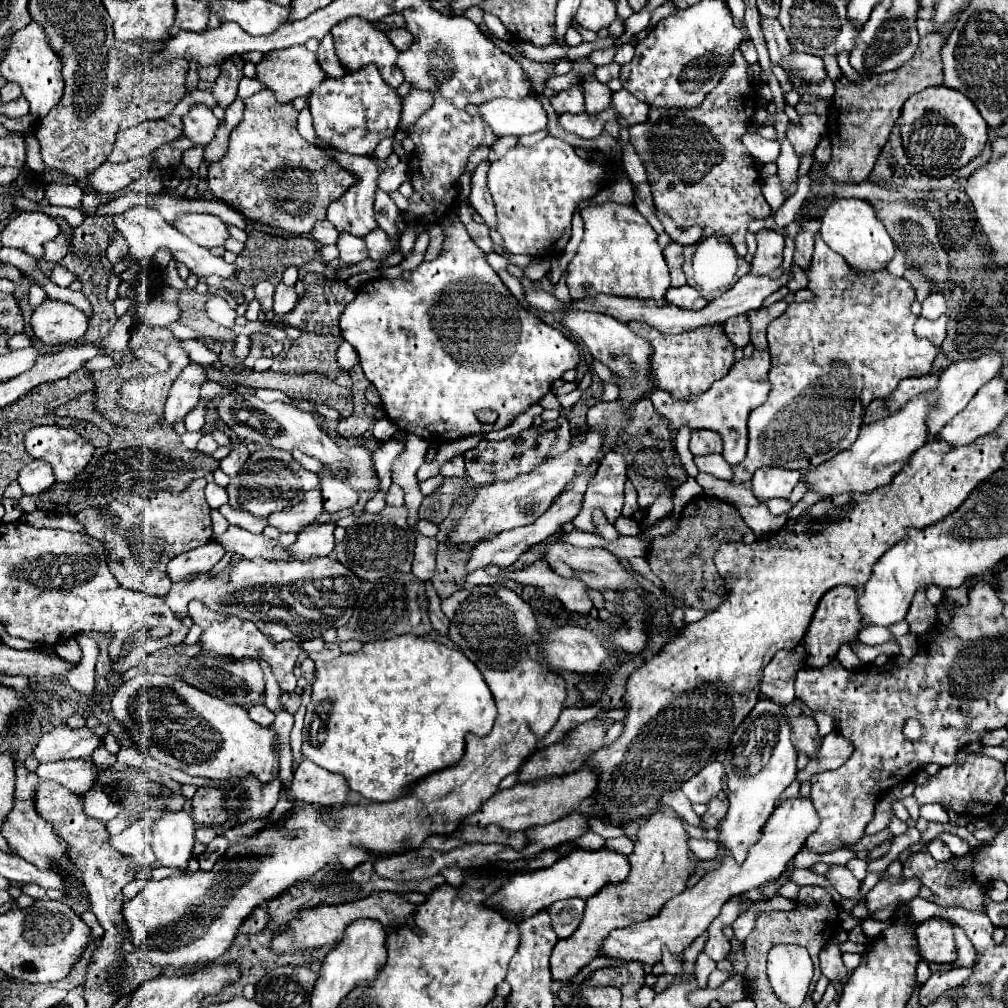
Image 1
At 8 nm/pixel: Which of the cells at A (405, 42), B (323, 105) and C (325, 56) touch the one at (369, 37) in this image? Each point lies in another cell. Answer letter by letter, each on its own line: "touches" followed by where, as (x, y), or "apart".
A: touches (392, 43)
B: touches (379, 73)
C: touches (337, 54)

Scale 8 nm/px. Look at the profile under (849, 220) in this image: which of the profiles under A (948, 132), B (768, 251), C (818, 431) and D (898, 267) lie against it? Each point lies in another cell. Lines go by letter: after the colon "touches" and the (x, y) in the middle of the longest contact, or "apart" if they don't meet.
A: apart
B: apart
C: touches (834, 250)
D: touches (892, 258)

